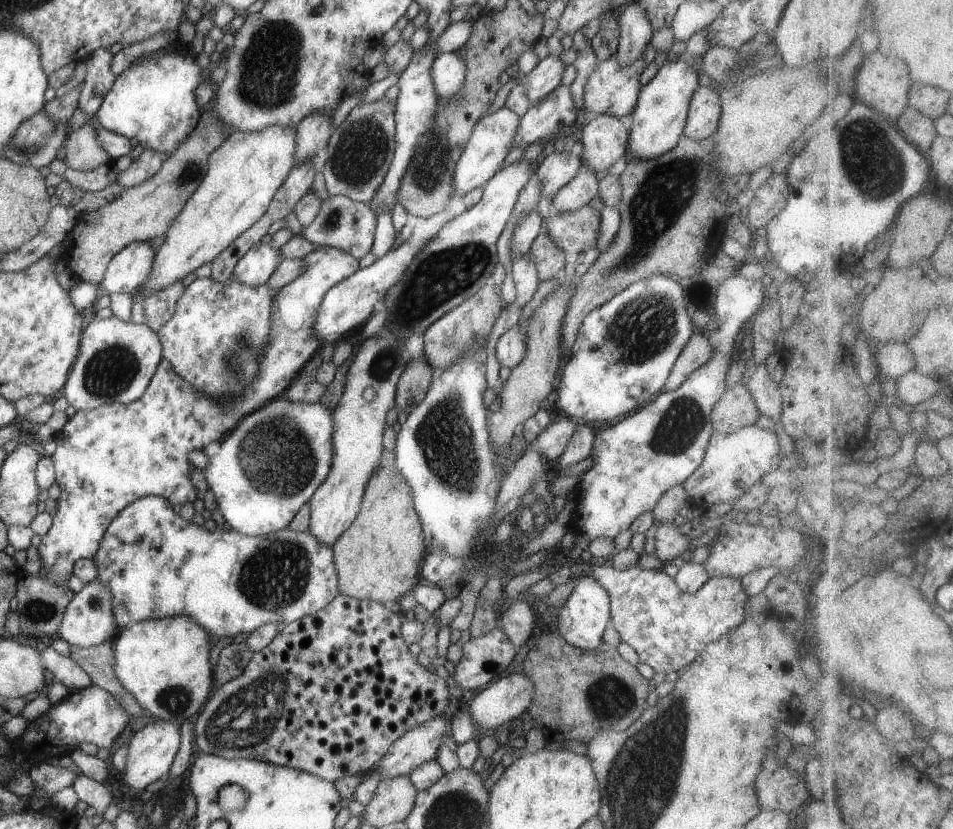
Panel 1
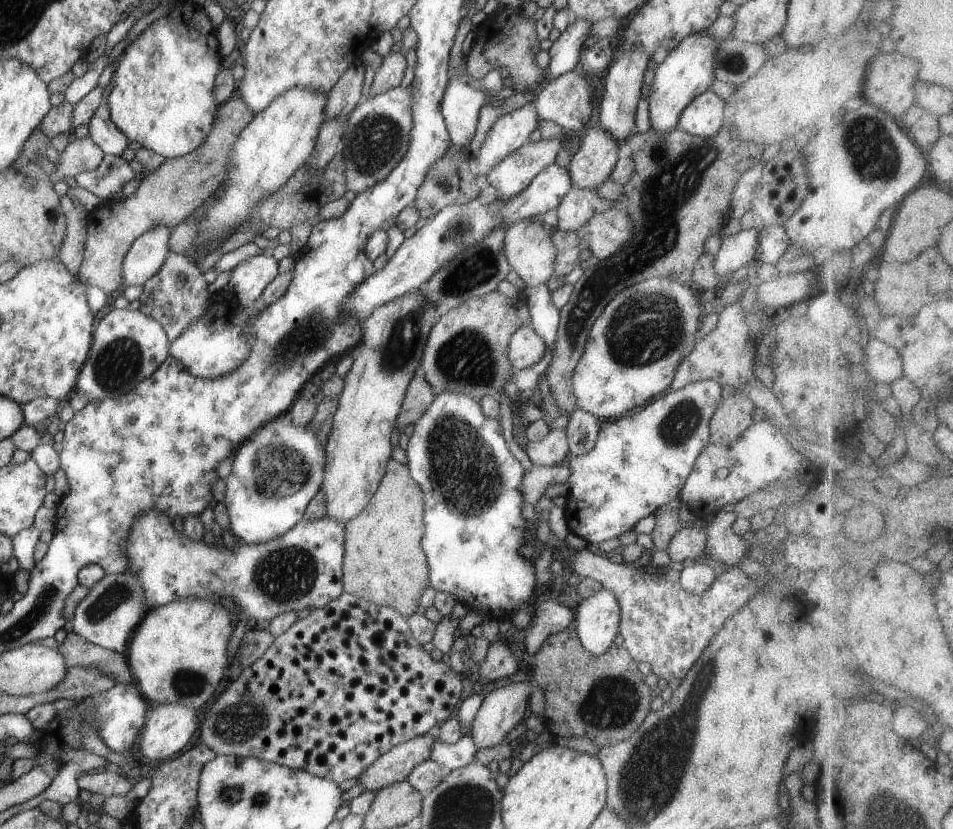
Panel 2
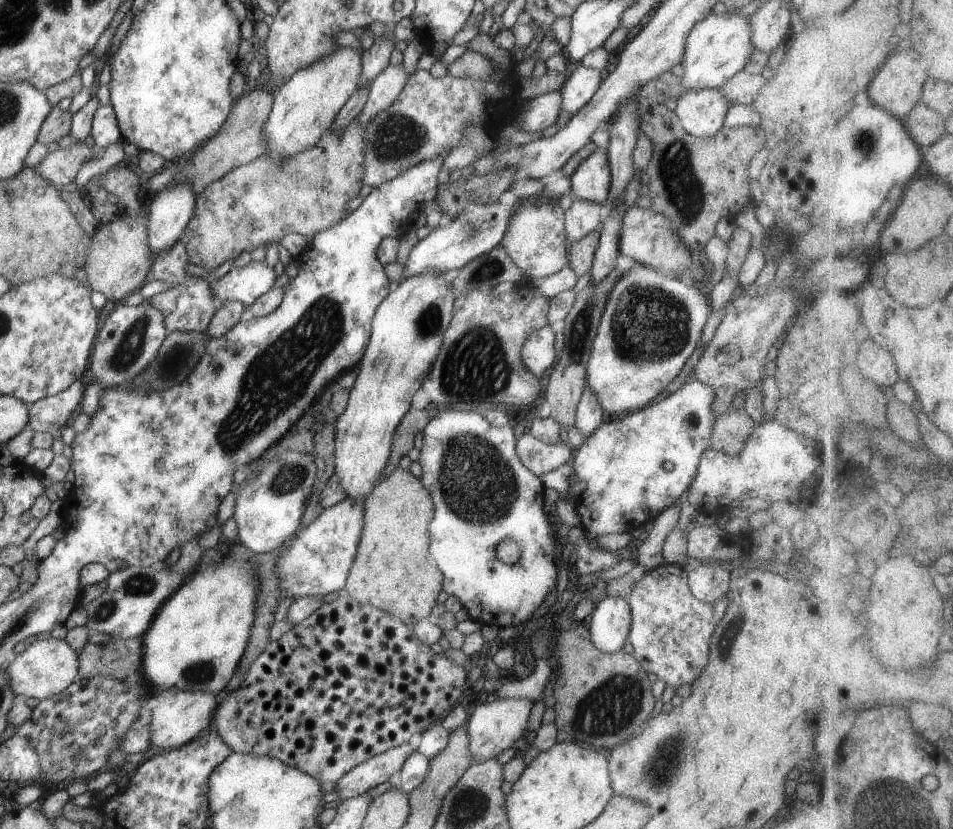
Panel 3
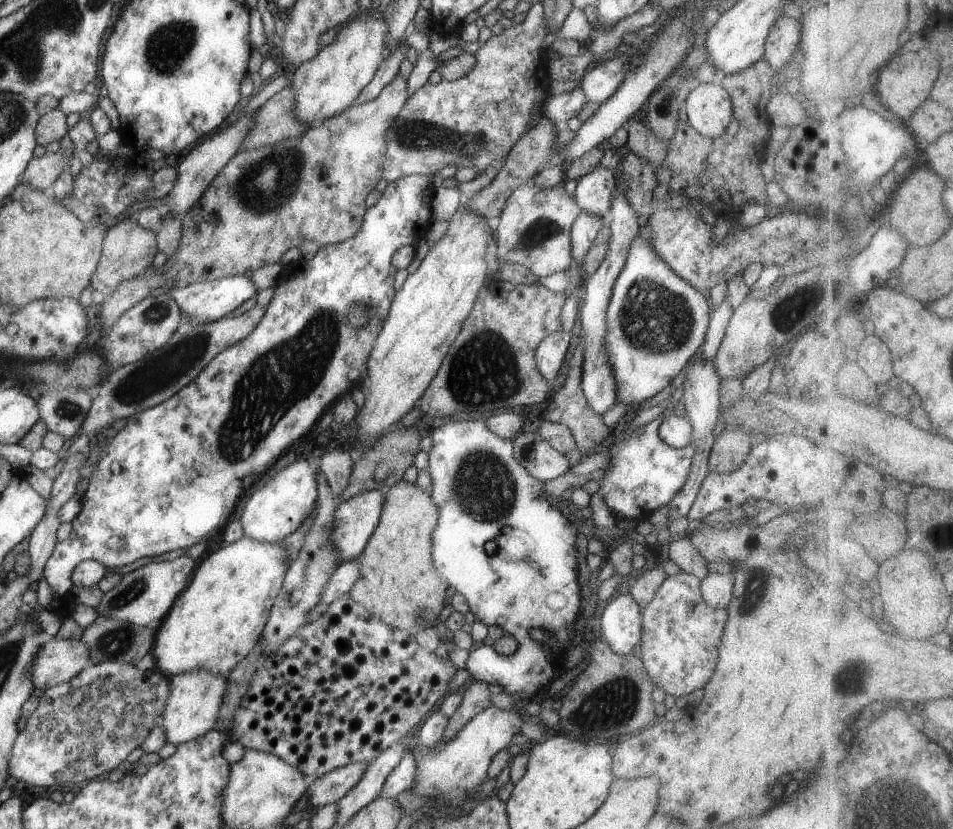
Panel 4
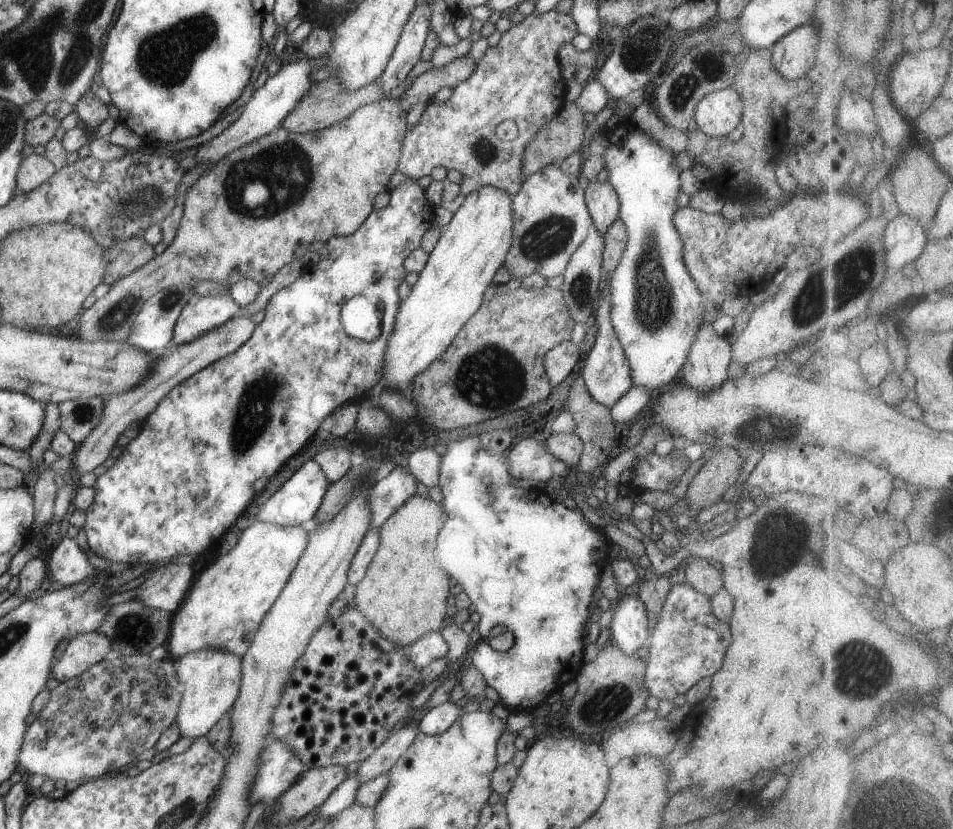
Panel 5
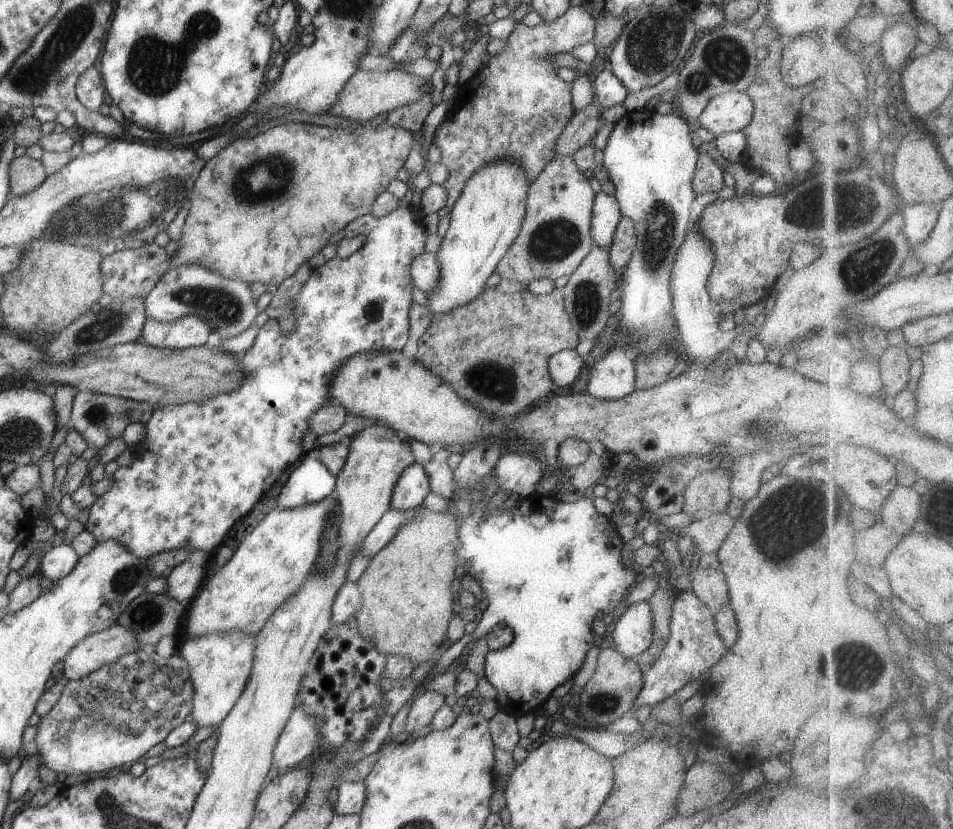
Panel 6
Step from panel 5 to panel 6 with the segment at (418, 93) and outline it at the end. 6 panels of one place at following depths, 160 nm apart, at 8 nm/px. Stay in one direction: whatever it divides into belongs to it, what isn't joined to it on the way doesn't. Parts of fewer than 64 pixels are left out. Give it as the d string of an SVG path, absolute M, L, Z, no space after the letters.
M431 84L431 90L427 91L421 99L389 112L385 124L410 131L414 135L420 134L424 120L426 120L426 116L428 116L433 107L431 102L432 90L433 86Z

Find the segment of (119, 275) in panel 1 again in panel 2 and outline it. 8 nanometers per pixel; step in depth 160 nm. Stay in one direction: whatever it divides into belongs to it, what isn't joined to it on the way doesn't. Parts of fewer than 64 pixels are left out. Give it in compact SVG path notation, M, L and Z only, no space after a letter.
M166 225L150 227L128 249L123 260L123 286L144 285L164 264L170 248L173 228Z

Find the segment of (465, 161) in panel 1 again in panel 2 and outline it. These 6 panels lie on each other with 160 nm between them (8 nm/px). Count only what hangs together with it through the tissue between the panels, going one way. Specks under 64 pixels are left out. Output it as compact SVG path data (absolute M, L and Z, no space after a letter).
M532 101L501 116L488 132L480 152L469 153L470 160L476 162L478 167L476 176L486 176L506 155L530 142L530 134L536 130L538 121L537 110Z

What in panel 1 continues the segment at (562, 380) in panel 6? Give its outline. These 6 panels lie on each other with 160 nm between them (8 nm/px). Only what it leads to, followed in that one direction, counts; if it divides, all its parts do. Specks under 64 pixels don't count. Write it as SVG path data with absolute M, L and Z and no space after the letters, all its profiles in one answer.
M522 324L513 325L500 336L496 344L496 356L503 367L513 369L527 355L527 334Z

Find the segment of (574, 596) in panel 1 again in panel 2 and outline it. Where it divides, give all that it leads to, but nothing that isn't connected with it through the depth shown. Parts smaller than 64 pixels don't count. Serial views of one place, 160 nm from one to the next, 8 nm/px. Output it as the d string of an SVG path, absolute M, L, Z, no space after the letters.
M603 588L576 608L573 626L584 648L598 656L614 644L620 621L618 599Z

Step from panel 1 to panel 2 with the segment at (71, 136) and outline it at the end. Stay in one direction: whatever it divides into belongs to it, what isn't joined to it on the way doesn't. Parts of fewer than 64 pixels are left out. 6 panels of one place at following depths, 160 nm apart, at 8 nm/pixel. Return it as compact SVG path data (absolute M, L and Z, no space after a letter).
M71 137L70 142L59 159L54 163L54 181L78 176L81 172L91 171L100 166L105 152L89 137Z

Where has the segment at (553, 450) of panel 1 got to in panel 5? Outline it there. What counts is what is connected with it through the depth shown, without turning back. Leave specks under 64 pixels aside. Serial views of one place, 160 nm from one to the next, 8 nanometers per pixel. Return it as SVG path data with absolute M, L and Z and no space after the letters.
M530 437L510 447L505 459L511 477L538 480L538 482L554 478L552 464L556 459L548 452L544 443L532 440Z

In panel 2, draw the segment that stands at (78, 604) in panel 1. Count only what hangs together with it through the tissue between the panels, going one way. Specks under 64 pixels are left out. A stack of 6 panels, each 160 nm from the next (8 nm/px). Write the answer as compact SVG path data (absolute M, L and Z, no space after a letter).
M105 574L102 580L89 590L89 595L76 607L72 619L73 632L92 644L113 650L126 658L133 632L146 613L143 586L136 575Z

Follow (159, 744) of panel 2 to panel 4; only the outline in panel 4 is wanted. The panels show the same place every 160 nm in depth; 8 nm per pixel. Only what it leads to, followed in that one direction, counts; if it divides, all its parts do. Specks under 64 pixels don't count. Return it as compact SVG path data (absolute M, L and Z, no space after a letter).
M204 669L186 671L170 678L171 695L166 701L165 711L160 722L167 730L167 742L173 742L178 746L193 741L214 729L227 686L226 676Z

